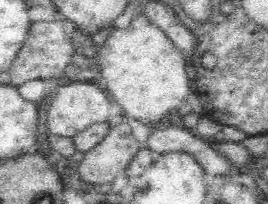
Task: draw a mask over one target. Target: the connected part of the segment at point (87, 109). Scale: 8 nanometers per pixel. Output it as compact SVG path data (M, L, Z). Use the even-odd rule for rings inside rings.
M87 82L72 83L57 87L49 95L49 113L48 113L48 134L59 136L74 137L80 131L84 131L94 125L107 121L110 115L111 98L106 97L106 93L101 91L97 83Z

